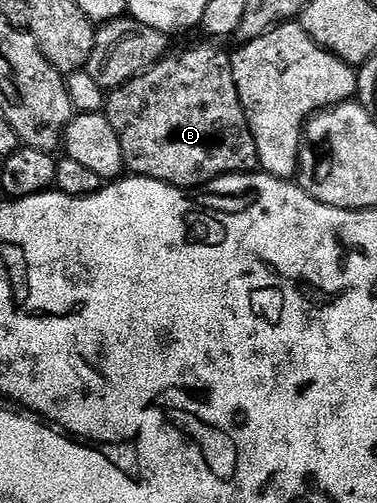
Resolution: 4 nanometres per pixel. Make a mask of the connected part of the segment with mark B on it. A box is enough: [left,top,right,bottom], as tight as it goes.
[105,42,259,189]

